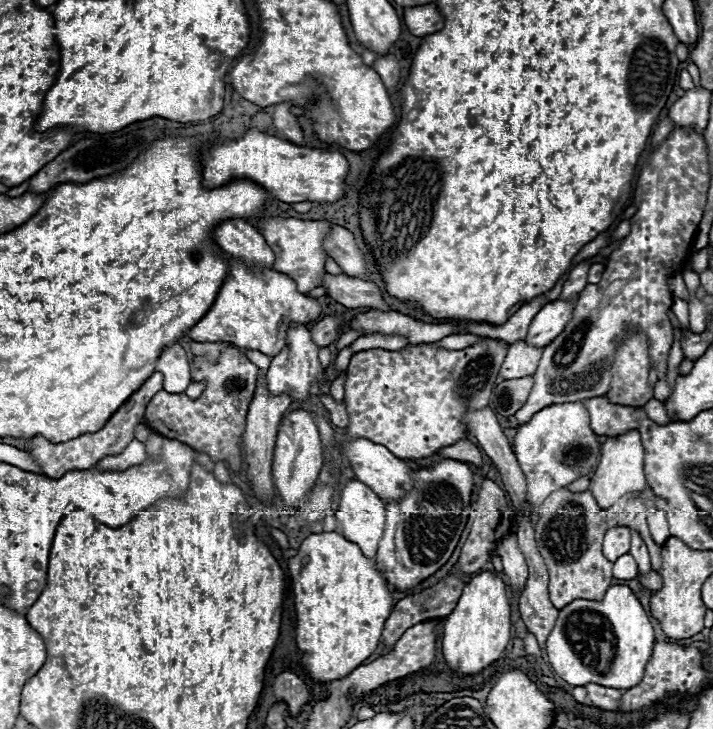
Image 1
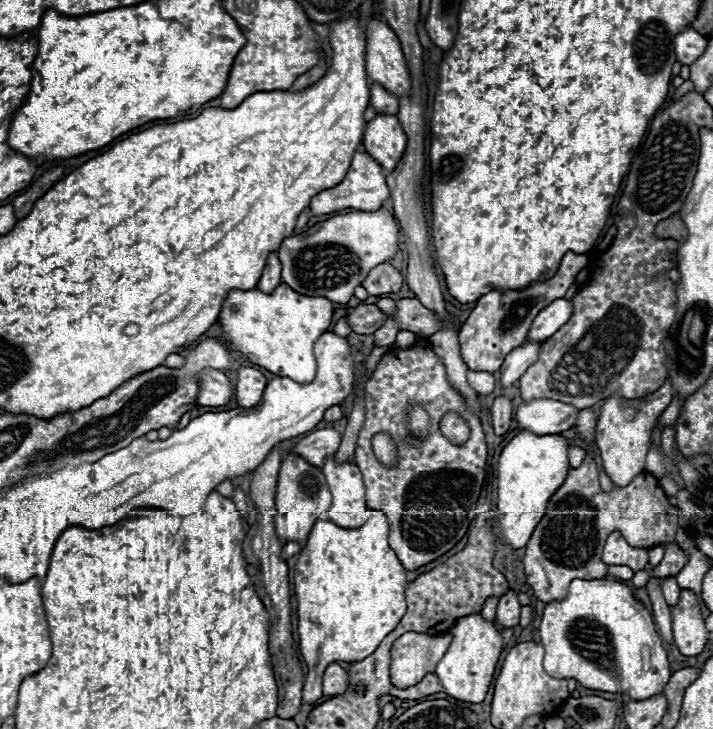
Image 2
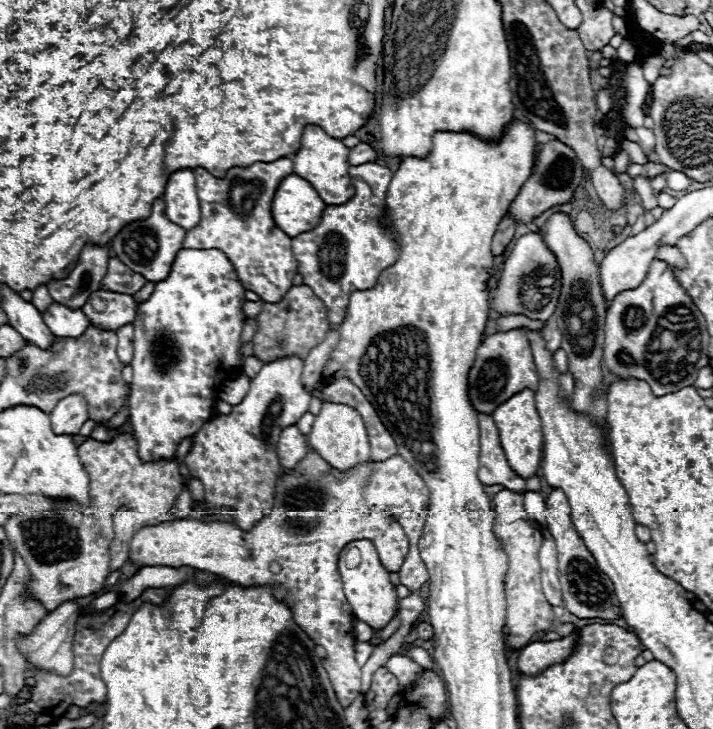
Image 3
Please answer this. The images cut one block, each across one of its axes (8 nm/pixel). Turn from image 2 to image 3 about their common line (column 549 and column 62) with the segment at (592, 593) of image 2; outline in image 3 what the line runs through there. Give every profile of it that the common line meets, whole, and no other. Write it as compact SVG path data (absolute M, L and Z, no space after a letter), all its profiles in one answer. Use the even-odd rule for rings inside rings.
M64 602L60 604L54 612L48 612L42 622L36 626L36 630L18 642L22 654L26 656L26 660L30 664L34 664L36 668L44 668L44 670L56 670L58 674L70 674L72 670L72 636L74 636L74 630L76 630L76 618L78 618L78 604L74 602Z

